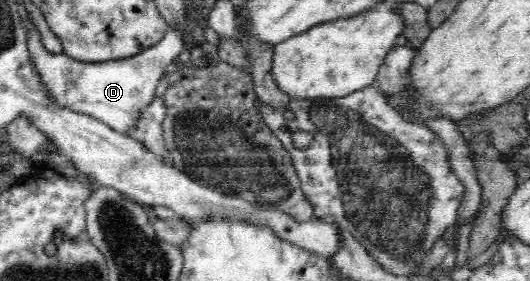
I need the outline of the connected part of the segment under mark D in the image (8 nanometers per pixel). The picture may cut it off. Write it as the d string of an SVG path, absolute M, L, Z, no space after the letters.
M36 25L26 28L26 33L31 63L57 104L65 110L91 115L126 135L127 131L135 126L140 112L155 98L156 87L159 82L164 80L163 77L168 73L169 66L172 66L179 54L185 49L185 33L179 29L169 29L167 35L164 35L154 47L144 49L139 55L112 60L111 62L84 63L75 62L63 53L56 55L46 51L42 44L42 38L36 30Z

